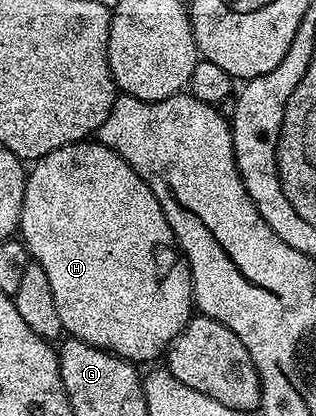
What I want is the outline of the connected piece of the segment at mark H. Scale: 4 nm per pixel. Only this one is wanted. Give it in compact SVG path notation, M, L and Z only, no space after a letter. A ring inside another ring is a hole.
M85 140L75 142L69 146L58 148L50 152L44 158L35 159L36 166L27 171L24 179L24 199L22 200L22 212L18 227L19 237L27 247L27 252L46 272L46 280L50 280L50 292L54 292L54 308L58 308L58 320L62 320L65 335L82 340L99 350L108 350L119 358L125 358L127 362L141 364L156 358L167 351L169 344L175 342L182 328L194 314L194 299L192 297L192 274L188 271L188 261L180 252L180 246L176 242L174 232L166 220L166 216L160 207L160 201L150 192L150 188L122 160L122 156L115 154L110 148L106 148L99 140Z

